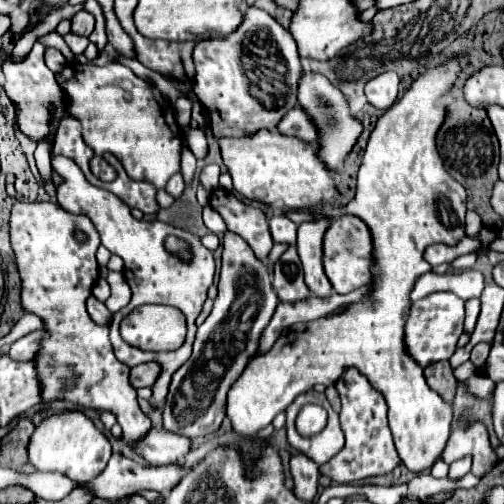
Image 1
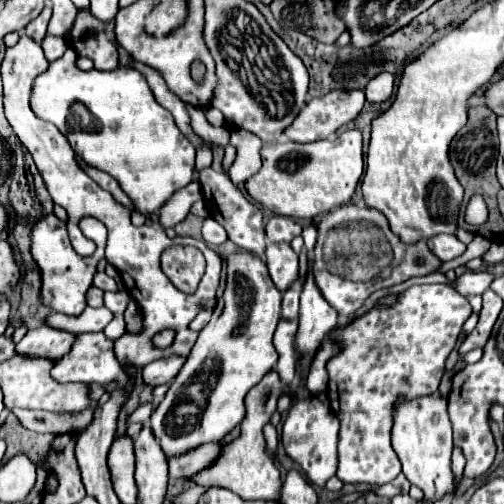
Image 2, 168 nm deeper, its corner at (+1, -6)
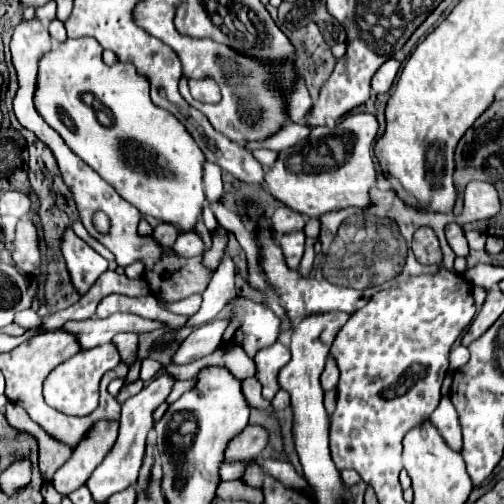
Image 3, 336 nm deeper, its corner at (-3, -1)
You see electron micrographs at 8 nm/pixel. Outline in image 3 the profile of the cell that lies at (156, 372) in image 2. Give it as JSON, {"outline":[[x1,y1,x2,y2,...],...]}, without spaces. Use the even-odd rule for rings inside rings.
{"outline":[[228,318,226,320,214,320,208,322,196,330,178,346,174,354,174,364,190,364,210,352,214,352,224,336,224,330,228,328]]}

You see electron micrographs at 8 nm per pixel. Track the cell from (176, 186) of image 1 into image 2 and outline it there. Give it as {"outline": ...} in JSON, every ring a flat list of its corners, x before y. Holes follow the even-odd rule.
{"outline":[[196,181,176,191,176,195,172,195,172,199,168,199,168,203,164,203,164,207,160,209,160,225,174,227,176,223,180,223,188,215,192,203,198,199,202,199,202,191]]}

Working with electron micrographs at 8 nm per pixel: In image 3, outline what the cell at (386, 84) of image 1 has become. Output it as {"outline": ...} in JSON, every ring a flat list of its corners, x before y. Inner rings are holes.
{"outline":[[390,58,388,62,384,62,378,72,374,74,372,78,372,90,376,94,382,94,382,92,388,92,394,84,394,78,398,74,398,68,400,68,400,62,396,58]]}

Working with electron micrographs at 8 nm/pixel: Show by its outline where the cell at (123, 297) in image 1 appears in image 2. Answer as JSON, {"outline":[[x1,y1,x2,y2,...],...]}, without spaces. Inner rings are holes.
{"outline":[[106,307,100,309,86,309,78,317,68,317,62,313,50,313,48,319,44,319,44,325,80,333,80,331,102,331,110,321,112,321,112,311]]}

